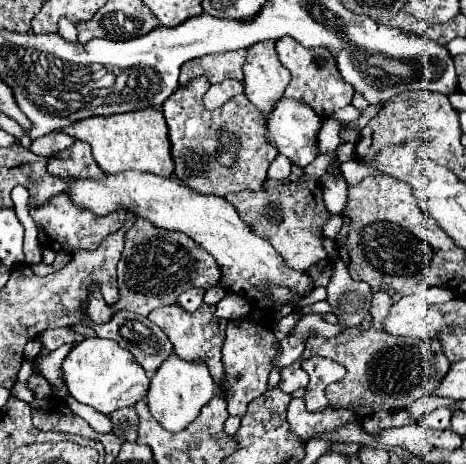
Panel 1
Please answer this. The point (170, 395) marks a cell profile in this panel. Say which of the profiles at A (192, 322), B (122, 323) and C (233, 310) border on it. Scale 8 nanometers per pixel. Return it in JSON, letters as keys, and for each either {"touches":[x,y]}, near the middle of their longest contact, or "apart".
{"A":{"touches":[202,363]},"B":{"touches":[162,364]},"C":"apart"}

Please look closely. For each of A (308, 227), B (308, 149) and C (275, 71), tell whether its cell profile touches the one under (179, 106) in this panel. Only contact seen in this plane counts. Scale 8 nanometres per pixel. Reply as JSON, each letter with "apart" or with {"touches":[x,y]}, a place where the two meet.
{"A":{"touches":[246,189]},"B":{"touches":[267,137]},"C":{"touches":[255,105]}}

